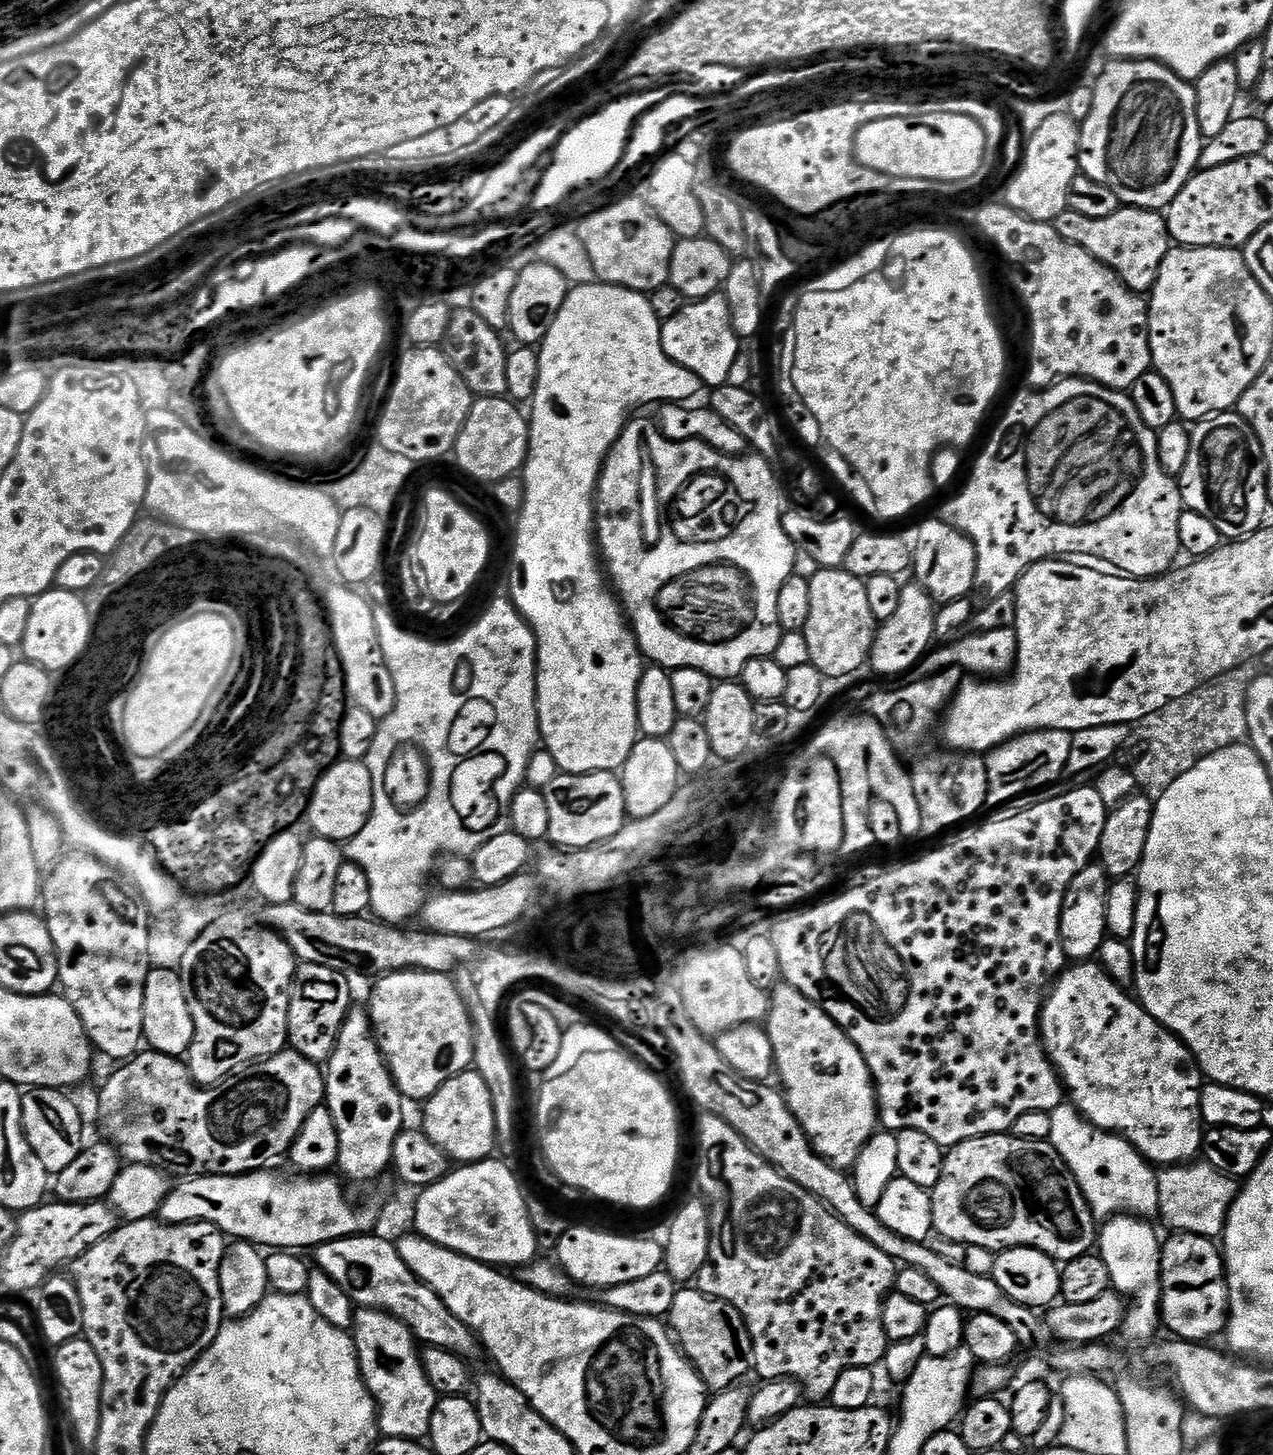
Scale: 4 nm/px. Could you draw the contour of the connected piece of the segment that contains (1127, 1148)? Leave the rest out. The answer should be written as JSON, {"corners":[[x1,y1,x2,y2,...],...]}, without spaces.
{"corners":[[1071,1102,1059,1104,1053,1112,1048,1113,1048,1117,1050,1118,1050,1134,1047,1141,1054,1146,1054,1150,1058,1150,1058,1154,1066,1162,1070,1174,1074,1174,1074,1178,1090,1206,1092,1215,1096,1217,1097,1221,1105,1222,1111,1220,1113,1216,1121,1214,1141,1218,1152,1218,1157,1215,1159,1210,1158,1172,1134,1145,1128,1140,1114,1135,1113,1132,1107,1132,1091,1124]]}

